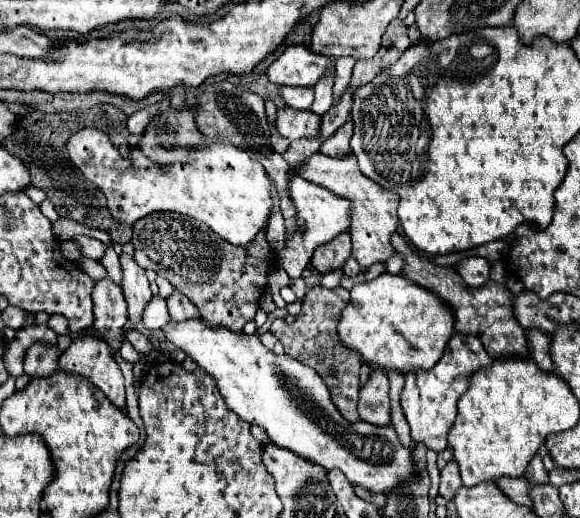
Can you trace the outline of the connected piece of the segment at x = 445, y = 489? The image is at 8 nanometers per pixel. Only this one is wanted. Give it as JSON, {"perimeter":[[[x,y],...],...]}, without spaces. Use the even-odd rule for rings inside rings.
{"perimeter":[[[452,459],[452,461],[446,463],[446,467],[440,473],[440,495],[444,499],[452,501],[458,487],[462,487],[462,481],[460,481],[460,475],[458,475],[458,465]]]}

